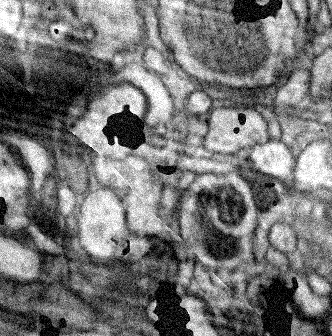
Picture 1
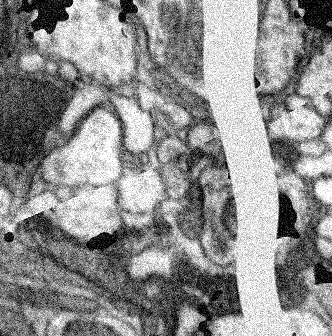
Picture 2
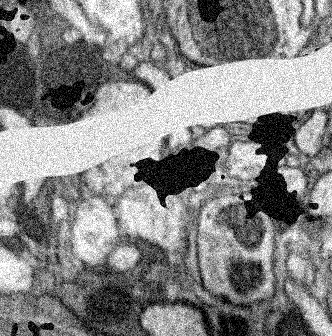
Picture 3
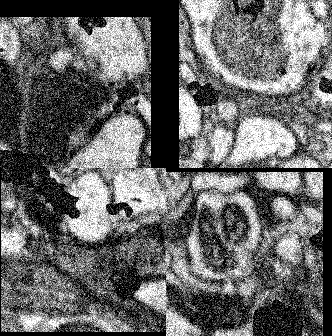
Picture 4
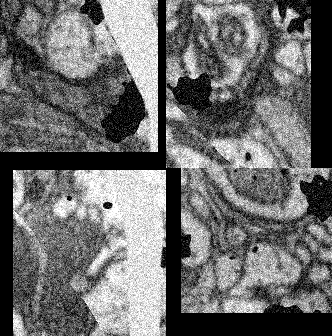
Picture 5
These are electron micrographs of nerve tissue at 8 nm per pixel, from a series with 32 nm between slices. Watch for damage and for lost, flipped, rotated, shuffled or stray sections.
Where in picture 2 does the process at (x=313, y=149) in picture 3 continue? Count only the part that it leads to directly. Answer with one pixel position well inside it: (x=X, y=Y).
(x=322, y=82)

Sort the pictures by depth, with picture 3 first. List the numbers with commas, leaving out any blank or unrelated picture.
3, 1, 4, 5, 2

